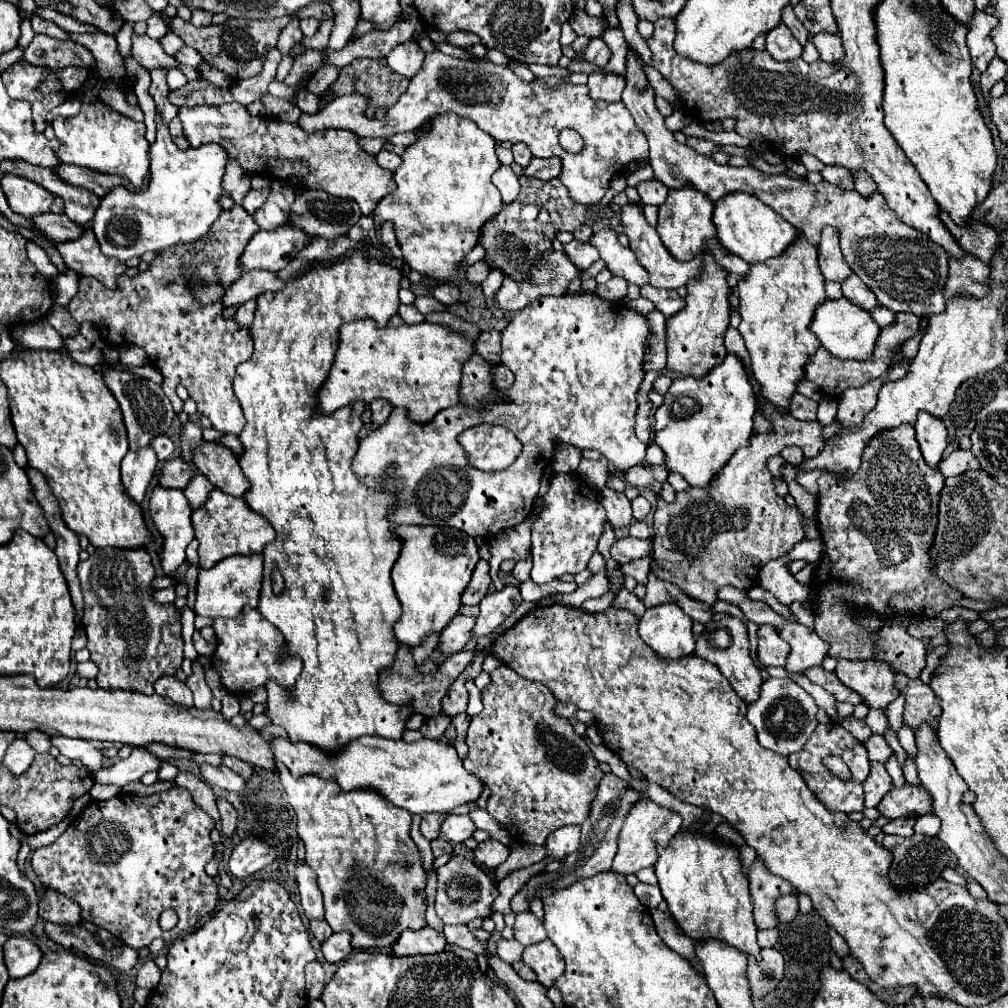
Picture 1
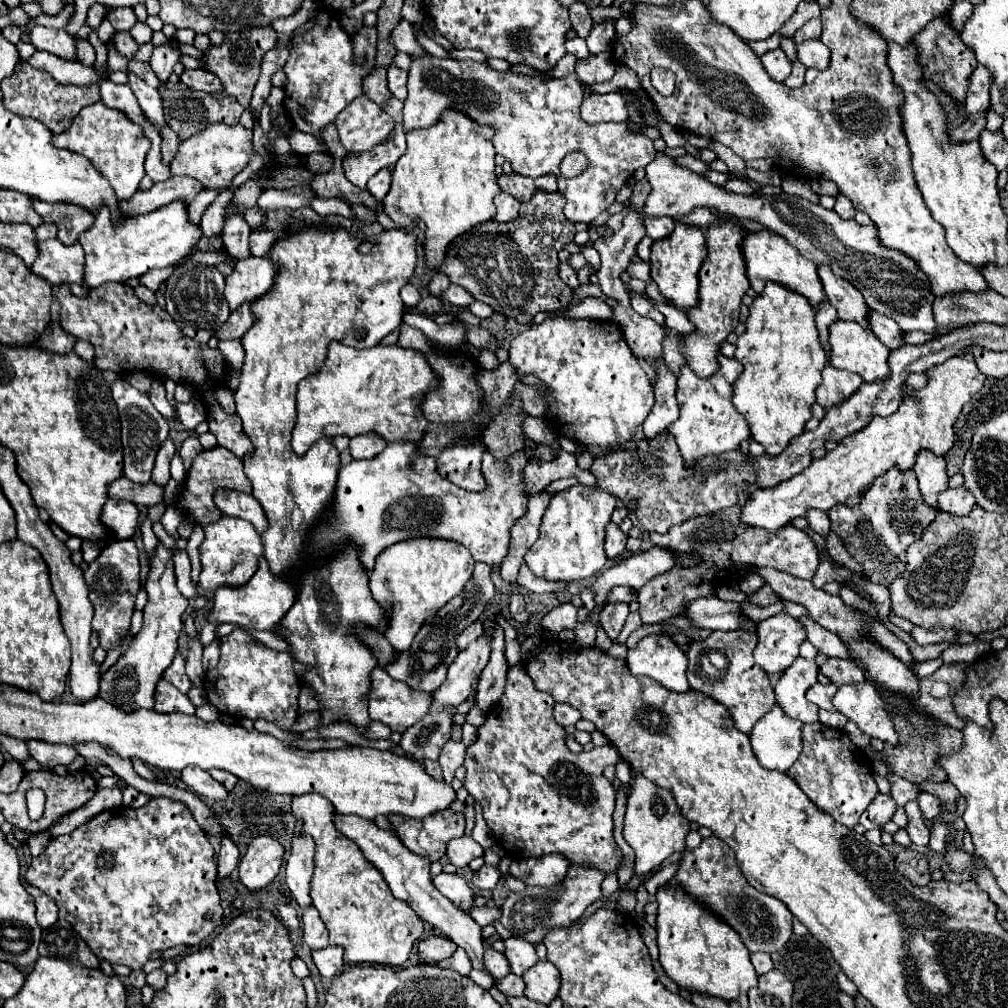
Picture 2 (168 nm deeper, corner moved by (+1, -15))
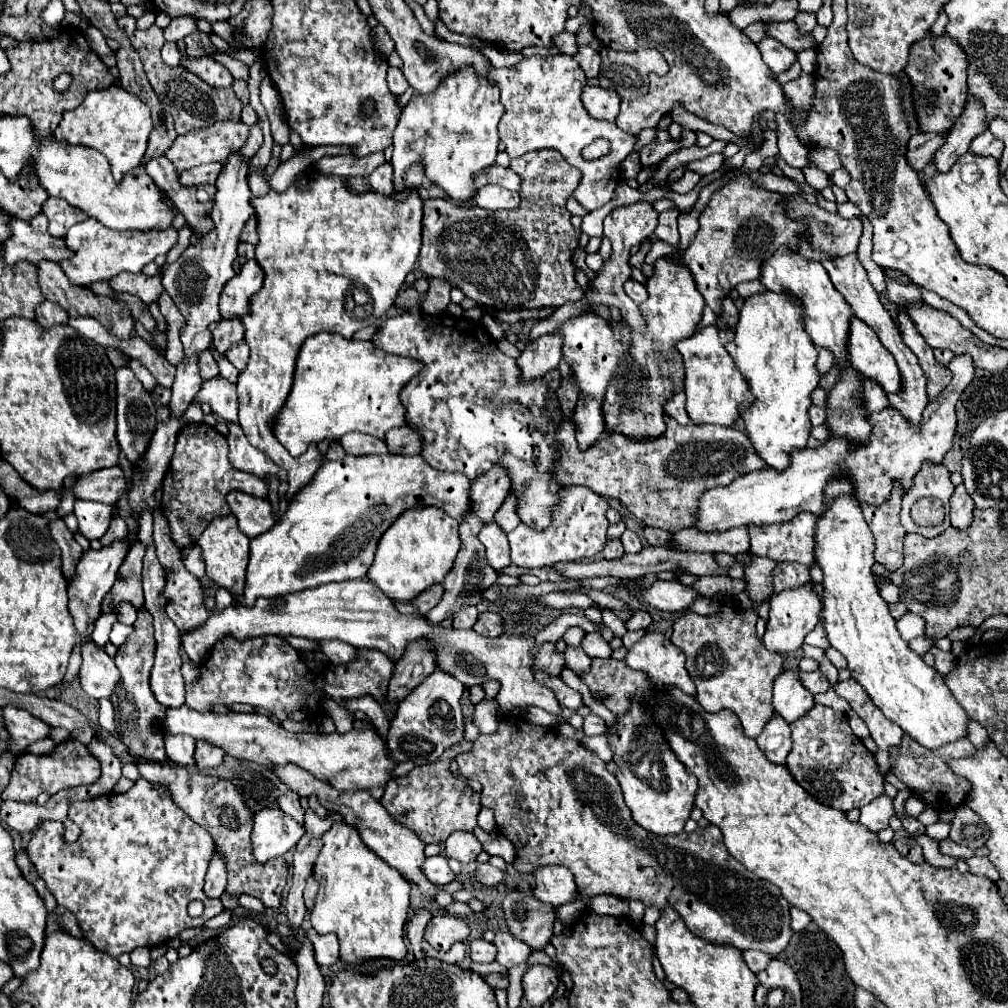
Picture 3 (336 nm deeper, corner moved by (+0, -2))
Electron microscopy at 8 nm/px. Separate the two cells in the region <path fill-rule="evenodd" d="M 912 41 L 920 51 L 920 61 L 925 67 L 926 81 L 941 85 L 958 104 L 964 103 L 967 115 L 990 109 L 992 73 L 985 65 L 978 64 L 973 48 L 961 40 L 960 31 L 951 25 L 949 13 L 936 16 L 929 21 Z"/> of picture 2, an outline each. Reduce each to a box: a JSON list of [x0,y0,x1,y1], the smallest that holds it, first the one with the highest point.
[[912,13,978,104],[964,64,992,115]]

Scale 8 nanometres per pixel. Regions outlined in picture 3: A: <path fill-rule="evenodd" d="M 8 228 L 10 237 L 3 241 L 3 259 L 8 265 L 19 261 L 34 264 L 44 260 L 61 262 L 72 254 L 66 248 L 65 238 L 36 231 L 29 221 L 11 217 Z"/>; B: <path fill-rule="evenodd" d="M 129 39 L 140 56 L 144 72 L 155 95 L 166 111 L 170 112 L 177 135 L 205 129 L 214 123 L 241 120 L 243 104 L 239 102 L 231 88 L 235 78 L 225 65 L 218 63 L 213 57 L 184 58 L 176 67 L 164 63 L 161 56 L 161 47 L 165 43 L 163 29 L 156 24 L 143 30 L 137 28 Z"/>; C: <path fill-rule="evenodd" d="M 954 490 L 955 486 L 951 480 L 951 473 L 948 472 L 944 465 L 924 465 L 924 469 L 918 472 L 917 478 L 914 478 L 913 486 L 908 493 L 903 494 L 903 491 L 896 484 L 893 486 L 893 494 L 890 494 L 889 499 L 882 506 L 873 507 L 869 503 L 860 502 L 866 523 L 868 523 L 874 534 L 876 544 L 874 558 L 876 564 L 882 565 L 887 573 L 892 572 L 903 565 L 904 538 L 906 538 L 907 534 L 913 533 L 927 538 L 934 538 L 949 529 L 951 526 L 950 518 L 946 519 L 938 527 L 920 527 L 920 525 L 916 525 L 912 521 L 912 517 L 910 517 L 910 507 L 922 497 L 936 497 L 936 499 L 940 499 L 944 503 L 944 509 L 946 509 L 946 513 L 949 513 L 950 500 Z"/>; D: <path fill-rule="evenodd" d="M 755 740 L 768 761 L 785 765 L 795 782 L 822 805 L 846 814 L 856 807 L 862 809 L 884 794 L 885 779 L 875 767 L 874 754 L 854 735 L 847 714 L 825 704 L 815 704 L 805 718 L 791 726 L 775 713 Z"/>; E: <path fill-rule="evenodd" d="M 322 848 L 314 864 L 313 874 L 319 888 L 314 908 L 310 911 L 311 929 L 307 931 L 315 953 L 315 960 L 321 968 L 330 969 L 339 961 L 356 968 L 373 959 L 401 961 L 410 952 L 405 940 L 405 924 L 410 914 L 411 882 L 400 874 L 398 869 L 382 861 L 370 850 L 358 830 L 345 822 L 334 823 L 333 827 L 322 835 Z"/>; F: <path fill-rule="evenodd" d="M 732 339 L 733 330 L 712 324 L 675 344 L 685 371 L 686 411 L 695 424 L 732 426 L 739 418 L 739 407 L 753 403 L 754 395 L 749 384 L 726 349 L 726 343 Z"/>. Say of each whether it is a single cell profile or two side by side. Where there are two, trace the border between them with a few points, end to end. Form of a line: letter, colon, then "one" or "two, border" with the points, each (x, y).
A: one
B: two, border (180, 66), (186, 67), (209, 84), (230, 87)
C: two, border (903, 494), (900, 501), (899, 519), (901, 526), (907, 533)
D: two, border (791, 726), (791, 746), (785, 756), (785, 764)
E: two, border (312, 928), (320, 934), (330, 932), (337, 937), (340, 960)
F: one

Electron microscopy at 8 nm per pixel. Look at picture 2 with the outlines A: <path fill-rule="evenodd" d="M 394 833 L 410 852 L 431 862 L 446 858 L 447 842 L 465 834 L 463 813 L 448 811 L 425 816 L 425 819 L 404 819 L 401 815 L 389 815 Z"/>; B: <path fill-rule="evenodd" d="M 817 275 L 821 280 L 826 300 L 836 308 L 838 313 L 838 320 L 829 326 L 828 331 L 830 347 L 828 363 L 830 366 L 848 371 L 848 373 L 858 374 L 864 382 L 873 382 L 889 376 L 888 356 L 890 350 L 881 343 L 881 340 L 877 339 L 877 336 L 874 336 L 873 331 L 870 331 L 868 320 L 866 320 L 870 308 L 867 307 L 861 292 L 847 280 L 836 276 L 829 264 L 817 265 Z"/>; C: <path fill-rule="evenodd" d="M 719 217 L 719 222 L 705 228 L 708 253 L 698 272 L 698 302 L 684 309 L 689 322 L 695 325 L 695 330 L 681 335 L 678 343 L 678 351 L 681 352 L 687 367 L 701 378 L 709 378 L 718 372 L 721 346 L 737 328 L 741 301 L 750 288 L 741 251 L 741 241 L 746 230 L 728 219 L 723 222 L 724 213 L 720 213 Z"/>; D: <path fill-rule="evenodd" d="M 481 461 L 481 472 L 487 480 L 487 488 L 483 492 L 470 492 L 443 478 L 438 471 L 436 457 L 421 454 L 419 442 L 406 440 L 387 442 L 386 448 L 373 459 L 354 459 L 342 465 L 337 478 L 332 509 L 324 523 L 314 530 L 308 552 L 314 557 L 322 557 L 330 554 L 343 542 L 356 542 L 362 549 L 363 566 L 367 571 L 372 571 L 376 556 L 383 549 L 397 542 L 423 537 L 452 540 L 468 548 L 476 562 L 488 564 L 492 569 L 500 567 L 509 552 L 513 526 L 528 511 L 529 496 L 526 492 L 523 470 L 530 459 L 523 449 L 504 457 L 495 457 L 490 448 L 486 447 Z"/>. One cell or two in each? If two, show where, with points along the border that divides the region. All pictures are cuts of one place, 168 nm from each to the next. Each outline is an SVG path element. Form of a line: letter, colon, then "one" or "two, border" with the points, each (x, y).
A: one
B: two, border (838, 319), (857, 321), (869, 329)
C: one
D: one

